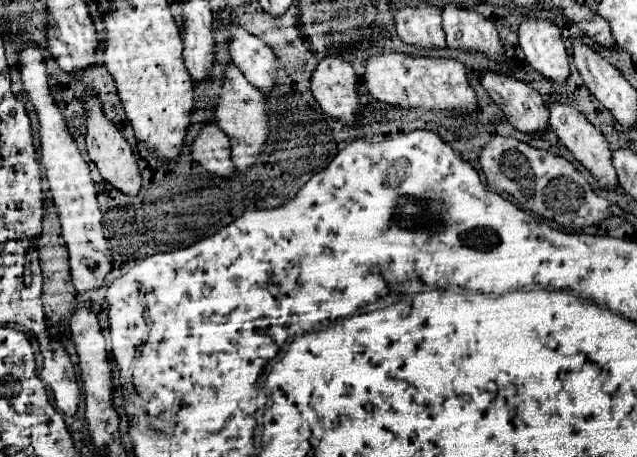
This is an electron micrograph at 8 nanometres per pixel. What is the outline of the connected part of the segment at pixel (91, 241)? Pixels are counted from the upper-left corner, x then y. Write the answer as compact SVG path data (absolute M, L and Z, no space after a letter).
M23 43L27 49L21 51L21 79L27 89L29 99L33 101L39 121L41 121L41 155L43 165L47 171L47 181L51 187L53 203L59 211L59 221L63 227L63 239L69 249L69 261L71 261L71 281L79 293L99 289L103 287L105 277L113 269L113 257L107 255L107 239L103 235L101 225L101 211L97 205L97 191L89 175L89 165L81 157L73 137L69 135L61 109L53 103L49 85L47 85L47 67L41 57L41 49L37 49L33 43Z

